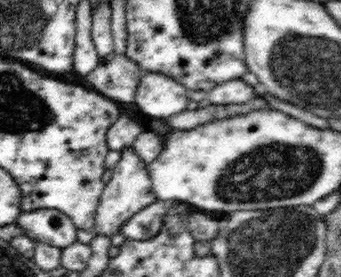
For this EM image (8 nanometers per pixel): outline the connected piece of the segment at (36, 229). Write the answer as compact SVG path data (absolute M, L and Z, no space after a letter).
M36 209L30 213L20 213L16 223L32 233L32 239L60 249L77 241L75 223L58 209Z

